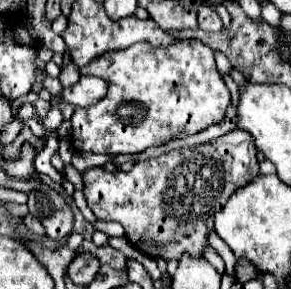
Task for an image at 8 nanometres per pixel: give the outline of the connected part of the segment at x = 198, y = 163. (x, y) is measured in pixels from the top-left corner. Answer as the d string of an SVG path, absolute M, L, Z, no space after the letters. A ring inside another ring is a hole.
M235 129L227 133L227 145L231 145L231 149L223 149L223 153L219 153L215 145L203 143L155 159L137 161L129 173L109 173L103 167L91 167L81 175L87 205L97 219L121 223L127 241L147 257L177 261L183 251L197 257L207 245L213 215L227 201L227 185L243 185L243 181L253 181L259 175L257 147L251 145L251 141L251 133ZM235 157L243 157L247 169L231 177Z

